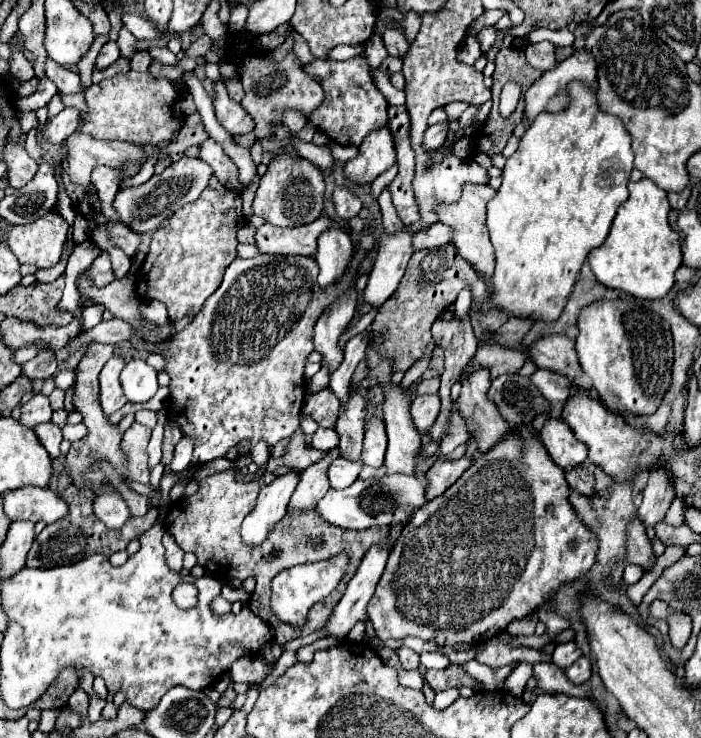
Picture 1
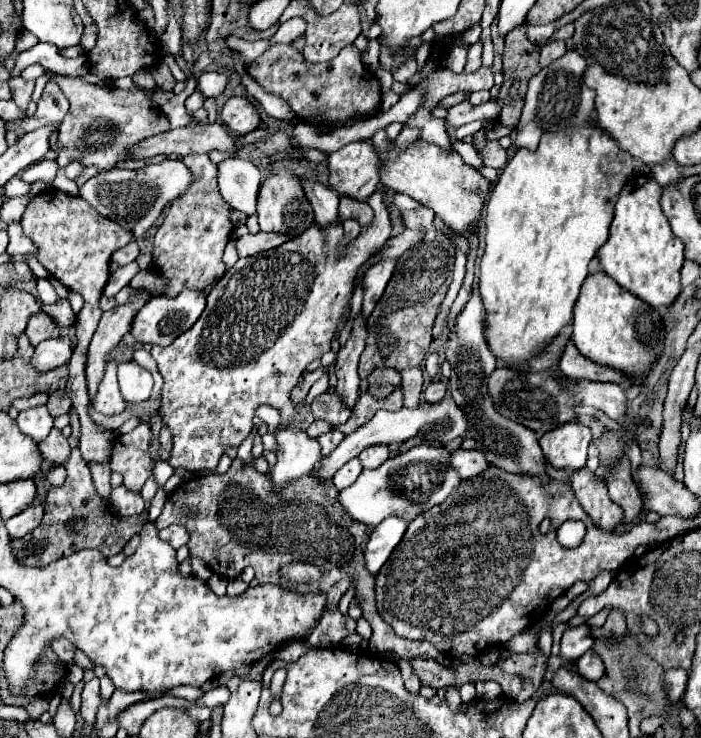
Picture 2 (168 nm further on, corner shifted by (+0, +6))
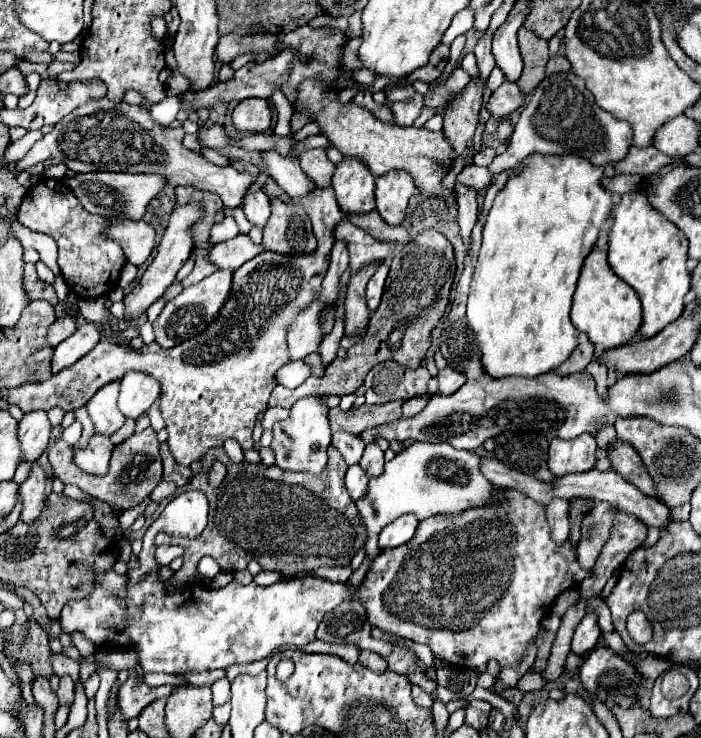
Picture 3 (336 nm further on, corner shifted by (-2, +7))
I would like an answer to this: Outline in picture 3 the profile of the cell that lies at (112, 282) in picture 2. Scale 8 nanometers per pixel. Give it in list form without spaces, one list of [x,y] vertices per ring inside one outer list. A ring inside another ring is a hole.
[[[110,220],[108,226],[108,236],[116,240],[124,254],[126,260],[137,267],[147,260],[154,248],[154,230],[146,222],[134,222],[134,220]],[[142,256],[142,258],[136,258]]]

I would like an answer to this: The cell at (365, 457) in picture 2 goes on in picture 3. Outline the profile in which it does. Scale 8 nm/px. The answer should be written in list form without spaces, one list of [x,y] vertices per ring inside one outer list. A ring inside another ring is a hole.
[[[368,444],[364,450],[364,456],[360,460],[360,466],[366,470],[368,476],[378,476],[382,474],[384,466],[384,452],[380,450],[378,444]]]

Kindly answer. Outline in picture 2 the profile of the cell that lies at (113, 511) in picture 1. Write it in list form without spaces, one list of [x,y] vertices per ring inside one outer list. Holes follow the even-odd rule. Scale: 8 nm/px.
[[[88,463],[90,471],[92,471],[92,483],[98,489],[98,493],[104,497],[104,501],[108,499],[112,487],[110,487],[110,465],[108,463]]]

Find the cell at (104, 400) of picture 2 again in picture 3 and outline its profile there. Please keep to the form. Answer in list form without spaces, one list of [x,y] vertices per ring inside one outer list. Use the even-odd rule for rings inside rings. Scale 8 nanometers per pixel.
[[[114,380],[112,384],[106,384],[104,388],[100,388],[86,404],[88,414],[94,422],[94,430],[100,434],[106,434],[106,436],[114,434],[126,420],[116,406],[118,392],[120,392],[120,380]]]

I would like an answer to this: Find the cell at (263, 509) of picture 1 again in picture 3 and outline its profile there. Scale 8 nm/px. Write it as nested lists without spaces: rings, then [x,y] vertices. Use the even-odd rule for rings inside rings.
[[[318,396],[300,398],[292,408],[286,422],[278,422],[272,428],[274,440],[272,450],[276,454],[276,466],[282,470],[300,470],[300,472],[322,472],[326,466],[326,450],[330,446],[330,426],[328,426],[328,406],[318,402]]]

